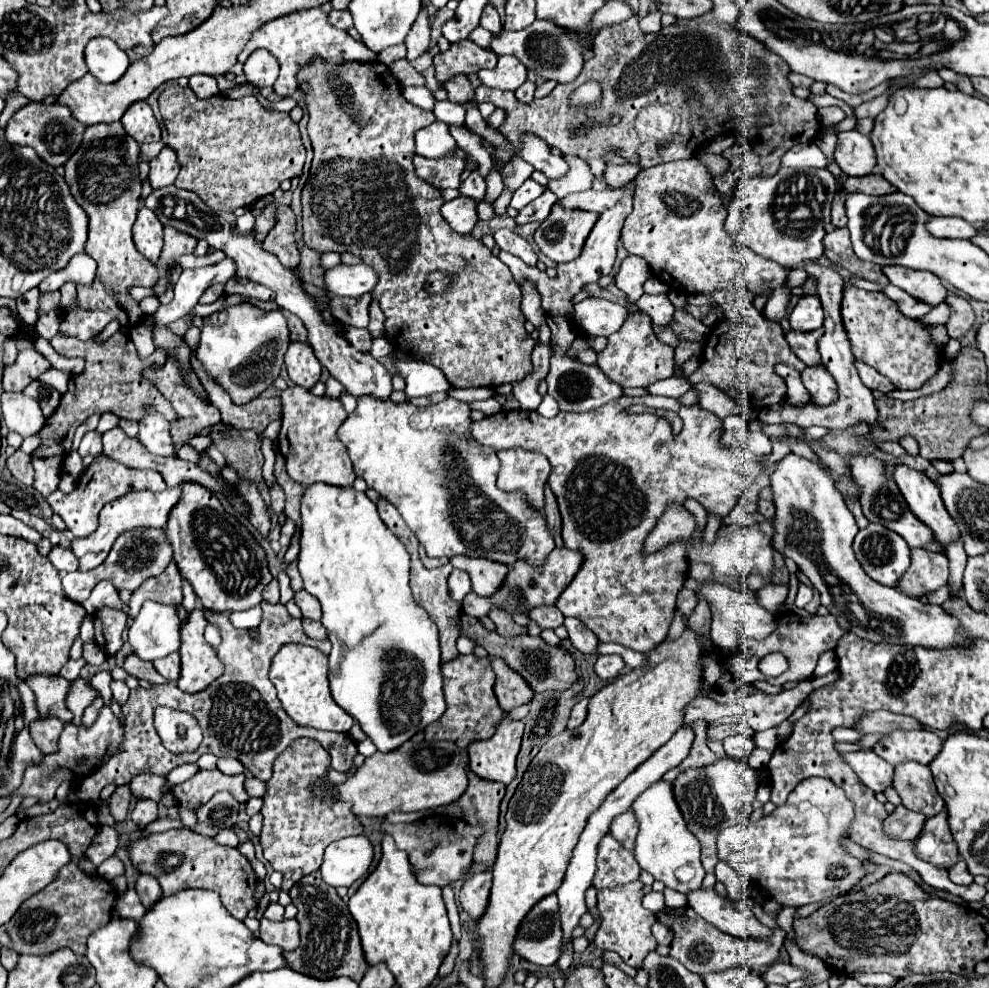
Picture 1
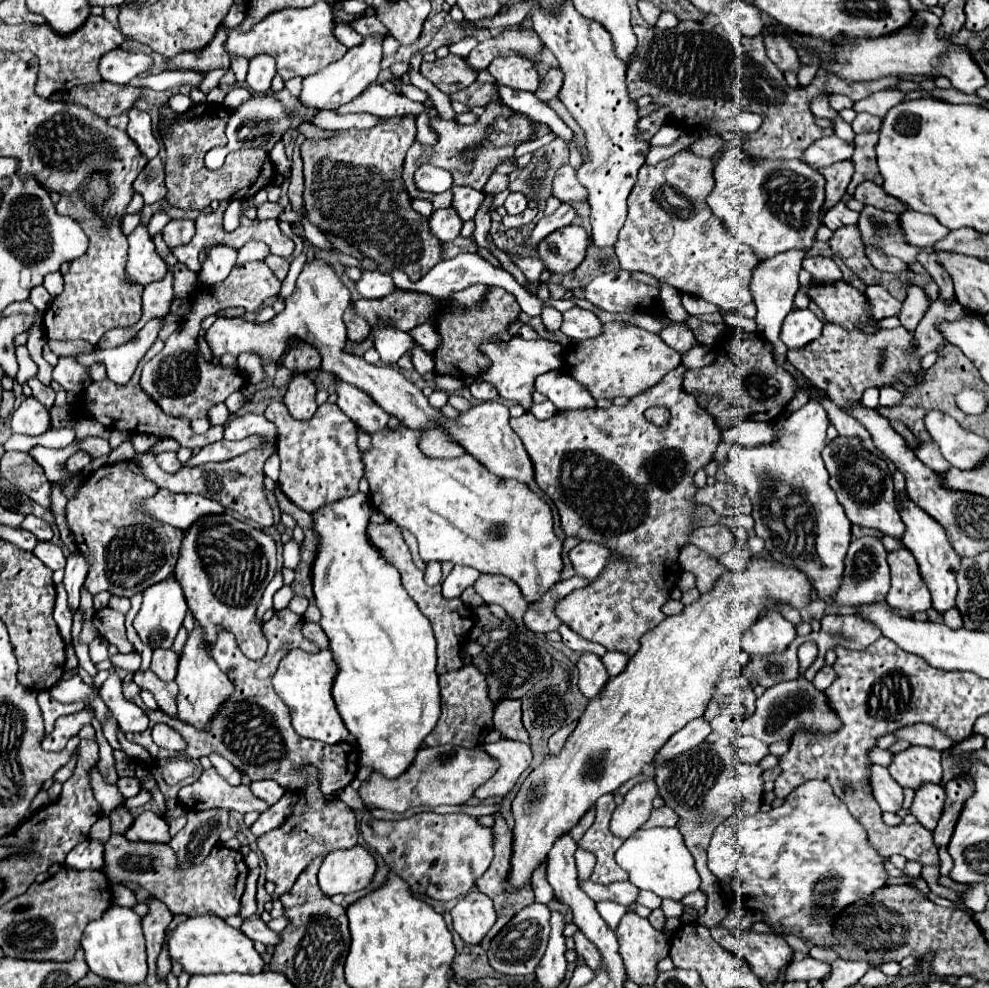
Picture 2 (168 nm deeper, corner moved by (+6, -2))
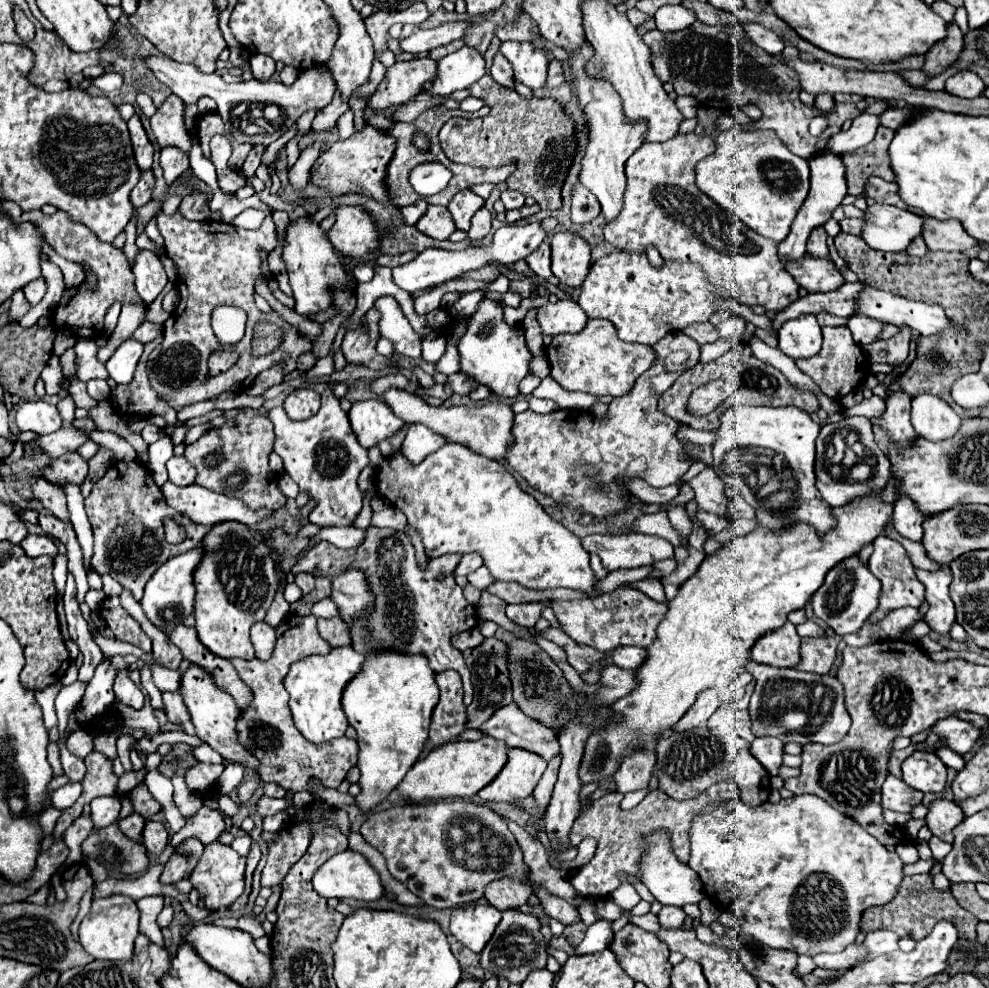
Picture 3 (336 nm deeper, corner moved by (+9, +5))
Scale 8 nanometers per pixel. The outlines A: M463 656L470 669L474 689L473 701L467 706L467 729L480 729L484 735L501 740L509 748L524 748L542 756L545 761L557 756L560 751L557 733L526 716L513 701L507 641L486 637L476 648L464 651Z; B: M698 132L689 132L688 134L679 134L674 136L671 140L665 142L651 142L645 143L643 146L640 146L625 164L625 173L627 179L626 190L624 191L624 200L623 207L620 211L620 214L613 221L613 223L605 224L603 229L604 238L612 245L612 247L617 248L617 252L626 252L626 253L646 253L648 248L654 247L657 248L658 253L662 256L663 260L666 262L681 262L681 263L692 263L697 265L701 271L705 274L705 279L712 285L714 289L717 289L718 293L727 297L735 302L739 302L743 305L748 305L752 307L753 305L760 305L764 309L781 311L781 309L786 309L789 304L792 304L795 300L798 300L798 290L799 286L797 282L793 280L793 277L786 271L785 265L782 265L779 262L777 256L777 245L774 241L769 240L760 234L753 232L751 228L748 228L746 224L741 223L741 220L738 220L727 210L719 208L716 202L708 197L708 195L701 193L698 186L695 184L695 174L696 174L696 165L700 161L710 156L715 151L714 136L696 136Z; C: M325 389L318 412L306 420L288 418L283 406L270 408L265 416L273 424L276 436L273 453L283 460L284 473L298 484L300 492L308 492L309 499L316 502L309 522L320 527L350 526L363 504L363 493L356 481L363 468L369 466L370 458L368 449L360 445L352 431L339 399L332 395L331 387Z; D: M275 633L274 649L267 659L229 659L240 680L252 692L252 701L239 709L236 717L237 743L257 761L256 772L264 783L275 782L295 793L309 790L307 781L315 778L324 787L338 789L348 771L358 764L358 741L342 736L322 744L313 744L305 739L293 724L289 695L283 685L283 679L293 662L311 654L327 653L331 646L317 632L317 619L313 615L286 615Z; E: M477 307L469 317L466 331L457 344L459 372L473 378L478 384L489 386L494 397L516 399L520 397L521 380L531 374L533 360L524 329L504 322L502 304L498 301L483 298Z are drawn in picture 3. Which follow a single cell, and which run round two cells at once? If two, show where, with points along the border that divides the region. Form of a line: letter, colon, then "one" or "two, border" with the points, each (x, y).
A: two, border (512, 701), (501, 706), (478, 728)
B: one
C: one
D: one
E: one

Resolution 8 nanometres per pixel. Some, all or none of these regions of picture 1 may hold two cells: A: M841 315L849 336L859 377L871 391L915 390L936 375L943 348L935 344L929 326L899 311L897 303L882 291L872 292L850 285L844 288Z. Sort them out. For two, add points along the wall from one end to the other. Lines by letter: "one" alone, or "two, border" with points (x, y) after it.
A: two, border (856, 360), (875, 368), (890, 380), (896, 389)

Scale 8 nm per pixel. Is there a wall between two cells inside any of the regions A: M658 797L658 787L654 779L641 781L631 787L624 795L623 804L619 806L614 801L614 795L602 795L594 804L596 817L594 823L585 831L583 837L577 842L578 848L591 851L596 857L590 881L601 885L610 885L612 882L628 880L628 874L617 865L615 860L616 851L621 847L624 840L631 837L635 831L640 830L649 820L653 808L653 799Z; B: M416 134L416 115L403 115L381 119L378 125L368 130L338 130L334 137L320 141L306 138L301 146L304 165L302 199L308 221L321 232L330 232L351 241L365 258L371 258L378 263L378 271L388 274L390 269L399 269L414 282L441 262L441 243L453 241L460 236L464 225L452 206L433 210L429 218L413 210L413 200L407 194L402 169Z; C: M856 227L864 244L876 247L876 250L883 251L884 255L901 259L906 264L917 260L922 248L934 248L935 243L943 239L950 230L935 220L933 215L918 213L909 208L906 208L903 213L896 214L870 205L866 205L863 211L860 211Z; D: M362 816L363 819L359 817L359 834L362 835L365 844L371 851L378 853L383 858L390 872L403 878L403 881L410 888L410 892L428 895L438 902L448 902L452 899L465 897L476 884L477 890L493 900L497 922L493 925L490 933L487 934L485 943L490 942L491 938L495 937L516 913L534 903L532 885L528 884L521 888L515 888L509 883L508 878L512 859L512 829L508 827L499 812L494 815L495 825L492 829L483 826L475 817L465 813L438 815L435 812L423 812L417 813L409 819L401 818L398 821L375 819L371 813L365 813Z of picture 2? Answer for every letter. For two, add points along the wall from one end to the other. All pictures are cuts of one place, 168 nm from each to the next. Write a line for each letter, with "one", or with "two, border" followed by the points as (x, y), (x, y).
A: two, border (618, 806), (610, 816), (609, 829), (623, 840)
B: two, border (428, 218), (428, 229), (441, 242)
C: two, border (899, 214), (898, 222), (901, 227), (902, 237), (908, 243), (921, 248)
D: two, border (492, 829), (493, 842), (491, 847), (494, 856), (489, 866), (475, 881), (476, 883)

